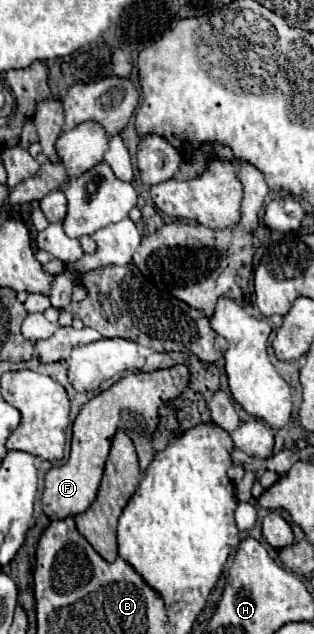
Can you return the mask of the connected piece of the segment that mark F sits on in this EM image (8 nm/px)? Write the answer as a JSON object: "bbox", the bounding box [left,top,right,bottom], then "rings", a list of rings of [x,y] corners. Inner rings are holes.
{"bbox":[41,365,189,519],"rings":[[[175,365],[169,369],[161,371],[151,371],[151,373],[131,373],[113,383],[109,389],[101,391],[95,395],[89,403],[85,403],[79,411],[79,415],[73,421],[73,439],[71,439],[71,455],[65,465],[53,467],[45,475],[45,489],[41,497],[41,507],[43,513],[51,519],[65,519],[69,515],[79,515],[83,513],[97,497],[97,489],[103,477],[105,461],[109,455],[109,445],[117,429],[125,429],[129,437],[135,443],[135,449],[139,453],[139,463],[141,469],[145,471],[147,465],[153,459],[153,447],[149,437],[157,429],[159,417],[157,409],[179,395],[183,387],[189,381],[189,369],[185,365]],[[125,413],[131,415],[131,425],[125,423]],[[141,415],[141,417],[139,417]],[[141,419],[141,423],[139,423]]]}

